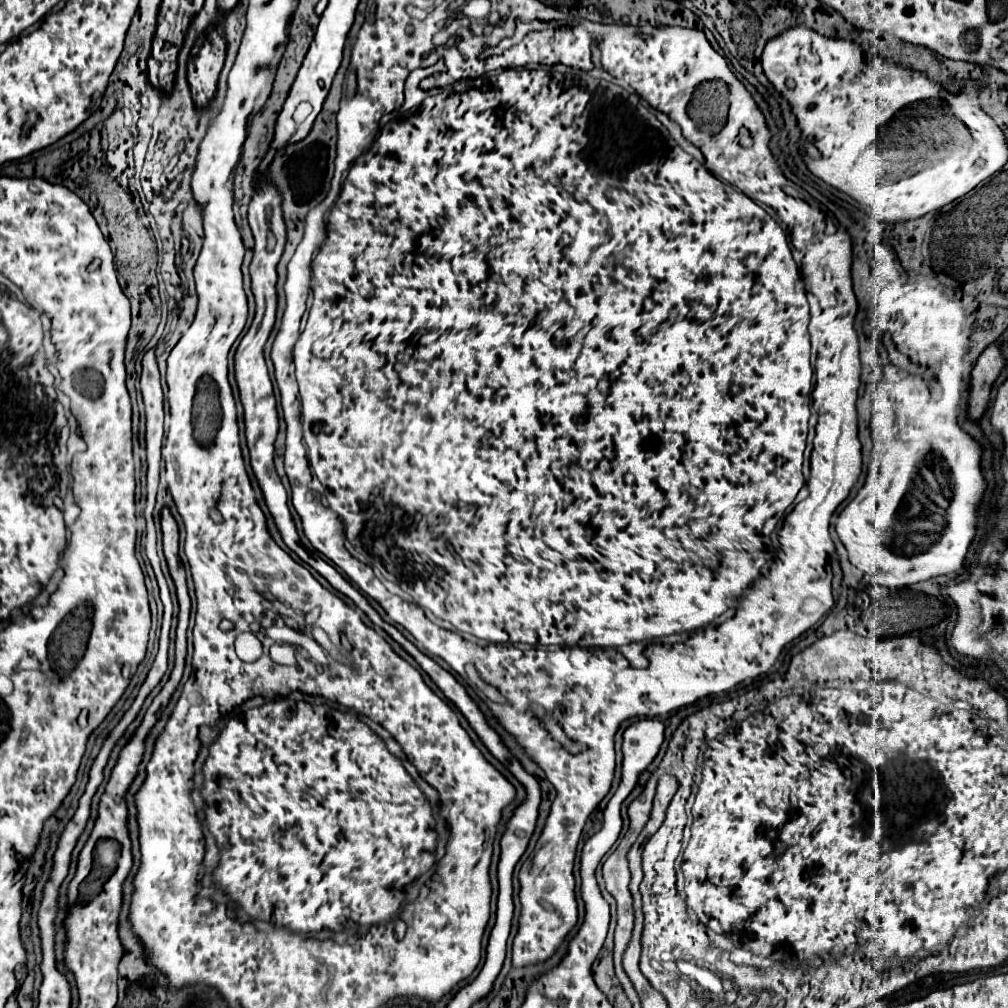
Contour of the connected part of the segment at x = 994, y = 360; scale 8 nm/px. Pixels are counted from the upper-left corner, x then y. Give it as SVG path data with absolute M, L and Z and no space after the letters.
M991 343L977 359L973 367L973 375L971 375L969 415L973 419L979 419L985 413L989 405L989 397L991 397L991 387L995 379L999 377L999 373L1003 371L1003 367L1005 367L1005 357L1001 355L999 345Z

